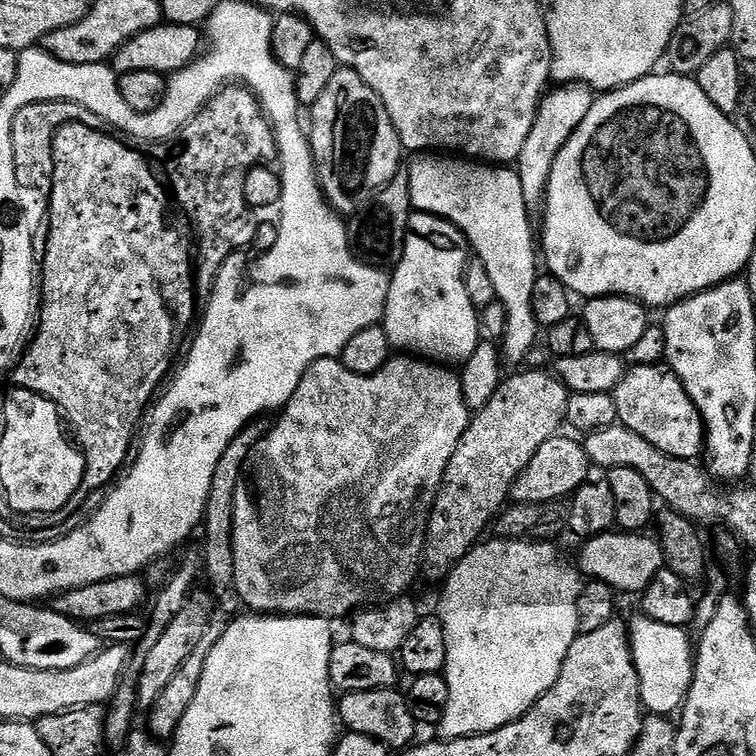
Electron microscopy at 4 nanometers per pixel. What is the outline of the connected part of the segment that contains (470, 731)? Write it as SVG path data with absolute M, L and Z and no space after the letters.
M492 538L489 544L481 542L475 548L471 548L458 562L458 566L450 573L447 580L443 581L444 593L440 596L438 619L446 634L446 666L442 675L450 690L450 702L446 706L446 714L442 718L442 722L438 726L441 741L461 740L467 736L484 736L488 732L497 732L507 724L521 720L536 705L538 698L542 698L542 694L546 694L550 690L550 686L554 686L554 682L558 682L562 662L566 662L566 654L580 632L578 594L584 588L585 581L582 579L581 573L573 565L572 569L552 547L551 543L533 542L531 539Z

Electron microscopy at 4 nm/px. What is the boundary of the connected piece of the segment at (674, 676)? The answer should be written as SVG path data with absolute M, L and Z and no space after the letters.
M637 615L636 621L631 621L628 630L628 640L632 644L634 666L640 679L640 701L653 716L671 717L672 712L679 713L684 706L684 699L692 685L694 669L694 644L688 641L688 632L678 626L662 626L662 622L654 622L649 616Z

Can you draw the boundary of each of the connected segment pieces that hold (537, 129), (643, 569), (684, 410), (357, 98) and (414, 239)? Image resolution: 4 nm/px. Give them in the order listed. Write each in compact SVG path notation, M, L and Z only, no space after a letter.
M565 84L553 87L540 101L540 109L534 118L534 126L526 138L526 143L522 145L522 154L518 161L522 194L526 198L529 209L536 210L543 205L544 197L548 194L548 183L551 171L554 170L554 162L562 146L566 146L566 142L574 134L574 130L582 126L582 118L590 114L593 99L593 89L587 84Z
M620 530L604 532L600 536L585 539L580 548L578 568L585 577L606 582L617 593L643 593L645 586L666 567L664 549L648 534L625 534Z
M663 363L629 367L614 395L618 406L617 421L634 430L634 434L642 434L642 438L646 438L650 446L662 450L662 454L694 461L705 455L704 419L671 368Z
M341 67L330 78L322 98L311 105L312 128L310 127L310 143L312 146L312 159L316 162L316 175L320 178L320 186L325 197L333 208L341 214L355 214L376 195L380 189L385 188L401 171L400 152L402 145L400 135L378 94L362 82L362 78L351 68Z
M413 211L408 223L408 241L404 244L404 253L394 266L390 279L390 294L382 327L390 338L393 349L401 353L415 354L445 366L460 366L475 352L482 341L482 329L478 310L466 294L464 272L468 269L470 245L464 237L464 231L441 216L431 216L426 212Z

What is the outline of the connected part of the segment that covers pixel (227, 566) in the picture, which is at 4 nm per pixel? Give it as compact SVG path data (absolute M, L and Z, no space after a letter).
M257 418L237 434L234 442L226 446L222 458L218 458L218 467L214 470L214 482L210 482L210 494L206 498L206 510L202 521L202 533L204 532L208 538L208 550L204 550L202 555L206 580L208 576L209 582L212 583L210 591L218 610L213 611L212 621L208 624L206 634L202 634L202 642L194 646L190 658L186 658L186 662L182 664L182 670L178 670L170 686L166 686L166 690L162 692L158 702L154 702L150 710L149 716L152 717L149 718L147 727L153 737L161 742L171 741L175 737L176 727L182 722L182 718L186 718L186 710L190 710L194 696L198 694L198 684L202 682L202 670L206 670L206 660L210 658L210 652L214 650L218 638L222 638L222 634L227 630L230 618L235 617L241 607L240 596L236 593L234 582L234 498L238 490L242 466L250 450L254 450L254 446L258 446L261 438L268 433L270 424L266 421L267 419Z

